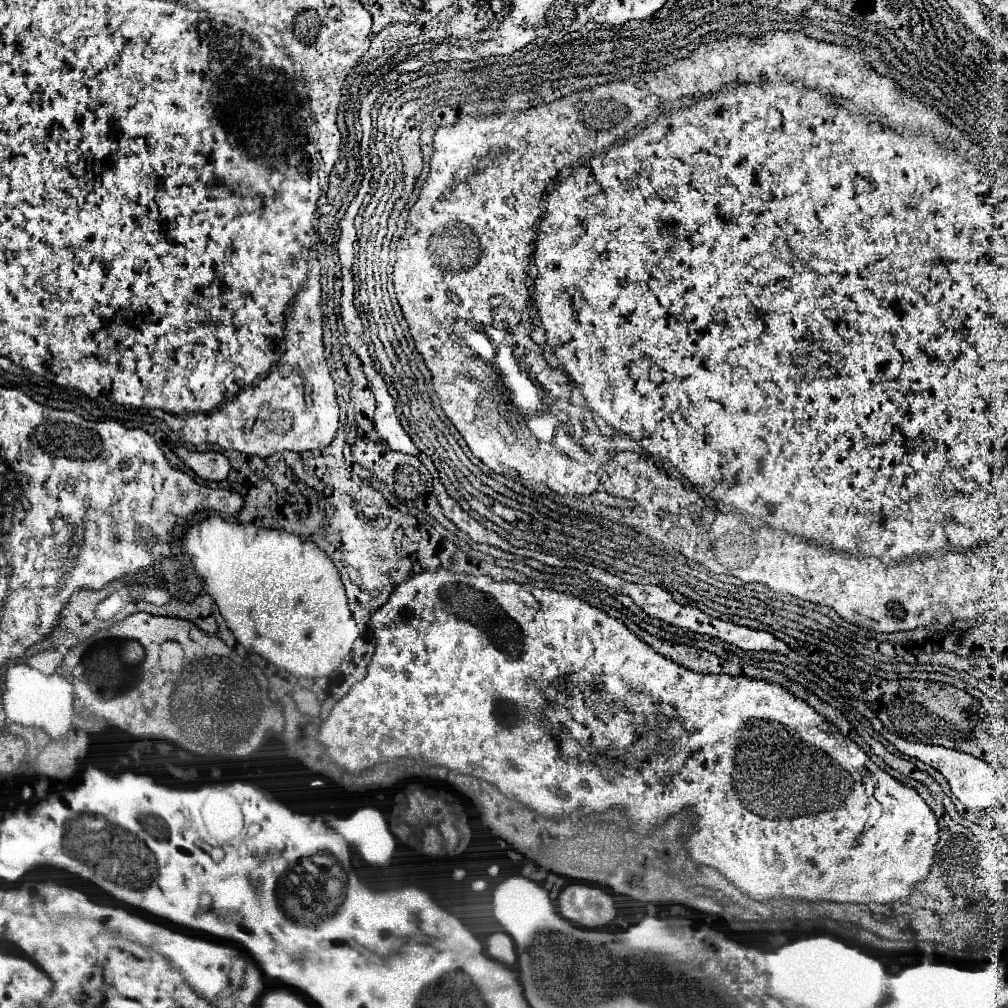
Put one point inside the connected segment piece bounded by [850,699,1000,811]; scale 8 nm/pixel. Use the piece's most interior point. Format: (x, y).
(974, 782)

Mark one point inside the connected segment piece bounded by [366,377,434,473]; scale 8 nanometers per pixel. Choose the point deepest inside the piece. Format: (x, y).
(386, 424)

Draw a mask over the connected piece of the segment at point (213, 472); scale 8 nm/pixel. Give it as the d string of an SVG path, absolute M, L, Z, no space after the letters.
M178 447L176 455L186 467L190 467L204 481L224 481L228 477L230 463L222 453L216 451L198 453L198 451L188 451L184 447Z

